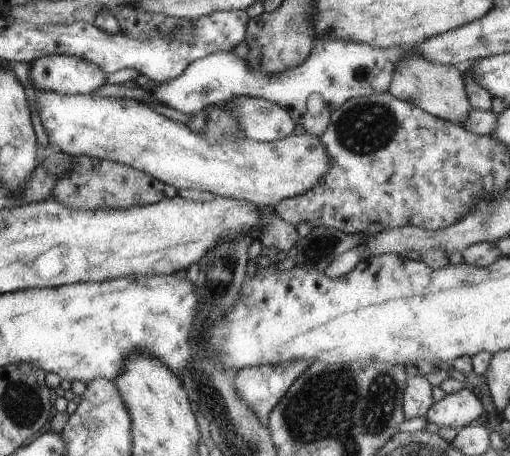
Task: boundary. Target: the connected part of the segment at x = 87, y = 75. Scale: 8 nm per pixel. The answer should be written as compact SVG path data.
M47 55L30 63L30 84L34 90L53 91L62 95L92 93L106 83L106 73L92 62L73 55Z

